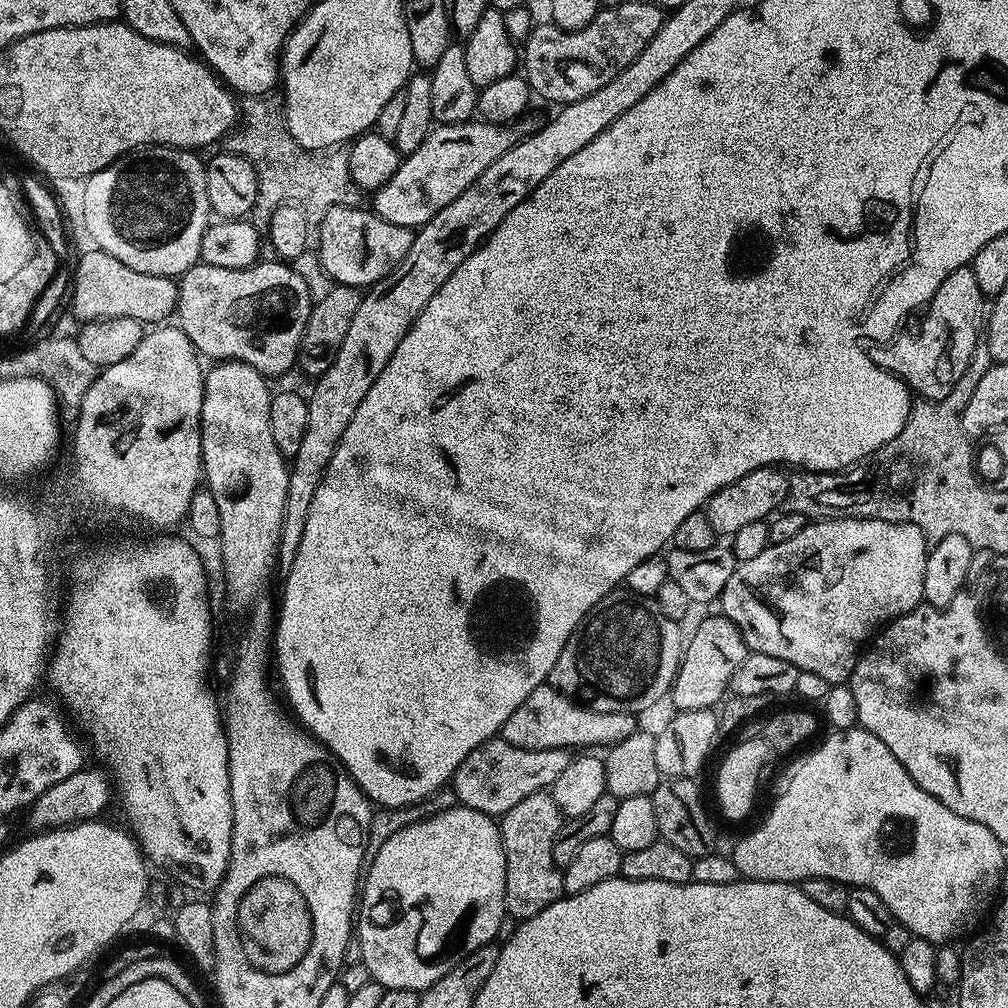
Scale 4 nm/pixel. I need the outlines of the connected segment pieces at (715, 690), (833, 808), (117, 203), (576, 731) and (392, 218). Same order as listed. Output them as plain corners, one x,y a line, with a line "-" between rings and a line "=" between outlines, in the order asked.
722,614
715,615
698,621
692,637
689,640
687,637
683,645
680,669
676,671
676,683
670,693
670,701
676,712
715,709
725,699
738,666
742,666
742,662
750,655
738,626
734,626
734,622
=
855,726
844,731
833,731
831,735
826,737
813,752
805,751
800,754
805,754
805,756
797,755
795,757
797,760
793,762
792,769
788,772
788,785
785,786
784,793
777,798
776,805
769,810
768,817
749,836
743,837
741,835
737,839
736,848
731,857
741,877
750,880
769,880
770,882
778,882
779,880
803,882
810,878
830,878
853,888
874,890
874,894
878,894
878,898
882,898
882,902
886,902
886,910
890,910
895,923
909,928
915,939
929,940
931,944
937,946
947,945
952,942
955,936
962,935
967,928
973,927
972,929
975,929
985,919
986,913
993,907
994,901
997,899
996,891
999,890
1000,879
1004,876
1005,845
1001,844
998,838
994,838
994,834
990,834
990,830
986,830
986,826
978,826
978,822
970,822
970,818
962,818
958,814
954,814
954,810
942,806
942,802
938,802
938,798
926,794
926,790
922,790
922,786
918,786
918,782
914,782
914,778
910,778
910,774
902,766
902,762
898,762
898,758
894,758
894,754
890,754
886,742
874,738
874,734
870,734
862,727
=
145,146
129,155
120,157
110,166
98,170
94,175
83,181
84,187
84,228
88,236
93,240
95,247
106,254
114,254
118,262
126,262
130,270
138,270
142,274
158,274
159,276
171,276
179,278
183,276
187,268
192,268
200,260
202,250
202,234
206,234
210,223
210,209
208,206
208,195
206,194
206,164
199,160
197,153
183,148
165,148
163,146
=
541,686
522,702
522,706
518,706
518,710
514,710
514,714
510,714
510,718
506,718
502,738
519,748
534,750
596,750
599,744
611,746
622,742
622,738
630,738
630,734
638,730
636,720
631,712
599,712
563,696
557,688
=
488,121
437,125
418,150
405,157
394,175
371,193
371,211
386,222
416,230
465,192
516,141
509,127

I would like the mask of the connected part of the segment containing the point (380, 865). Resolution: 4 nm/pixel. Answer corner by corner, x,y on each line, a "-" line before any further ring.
457,806
446,810
437,816
428,817
422,821
406,825
404,829
397,832
389,832
387,836
379,841
380,849
376,852
376,857
371,857
366,868
366,875
362,880
362,891
358,896
358,919
354,924
354,932
360,936
360,956
359,959
366,966
369,977
377,980
382,987
387,989
397,988
398,990
410,990
419,993
425,988
429,988
438,978
442,978
462,958
474,954
482,946
493,943
500,932
500,923
506,920
504,911
504,891
506,890
506,854
502,846
499,823
493,817
482,814
478,810
470,810
463,806

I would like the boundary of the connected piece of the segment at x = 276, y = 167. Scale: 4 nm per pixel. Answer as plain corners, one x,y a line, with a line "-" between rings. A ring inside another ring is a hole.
244,96
238,104
242,113
242,127
229,132
222,141
227,151
244,156
254,166
260,187
259,199
269,200
272,206
294,206
309,218
323,218
337,206
359,205
362,192
352,183
348,169
348,148
342,144
335,144
332,148
298,146
284,120
283,107
279,103
271,104
270,101
259,96

